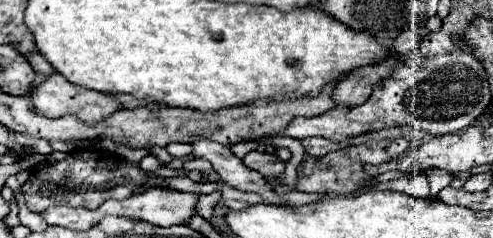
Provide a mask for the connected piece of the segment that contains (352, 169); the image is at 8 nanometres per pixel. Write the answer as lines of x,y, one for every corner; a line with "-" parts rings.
407,137
395,139
395,141
371,141
367,145
355,145
355,147
347,147
335,153
327,153
321,159
315,159
311,155
305,155
301,167
303,171
299,173
299,181
297,181
297,191
307,191
307,193
353,193
357,189
363,189
375,181
369,181
363,165
371,163
371,165
379,165
383,161
389,161
397,155
401,155
407,149
409,141

